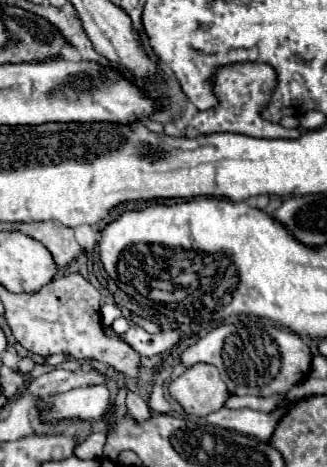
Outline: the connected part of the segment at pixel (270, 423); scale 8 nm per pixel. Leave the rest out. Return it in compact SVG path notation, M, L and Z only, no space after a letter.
M289 405L277 407L271 413L261 413L261 411L253 411L253 409L227 409L227 407L223 407L215 413L211 413L207 417L207 421L211 425L217 425L217 427L223 427L229 431L257 437L259 441L269 441L279 419L285 415L287 407Z

